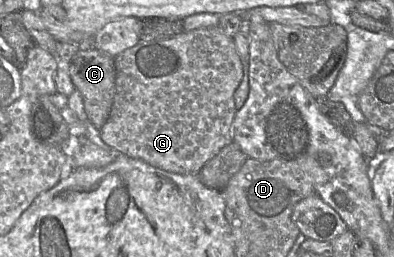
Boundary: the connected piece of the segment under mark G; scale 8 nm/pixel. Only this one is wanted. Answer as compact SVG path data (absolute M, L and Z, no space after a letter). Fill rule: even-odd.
M218 27L201 28L182 32L170 39L140 41L114 58L115 61L115 95L106 123L99 130L101 139L118 152L142 160L156 168L178 174L197 175L202 167L214 158L225 146L232 143L231 128L237 109L234 92L243 77L243 66L236 50L233 37L225 35Z

